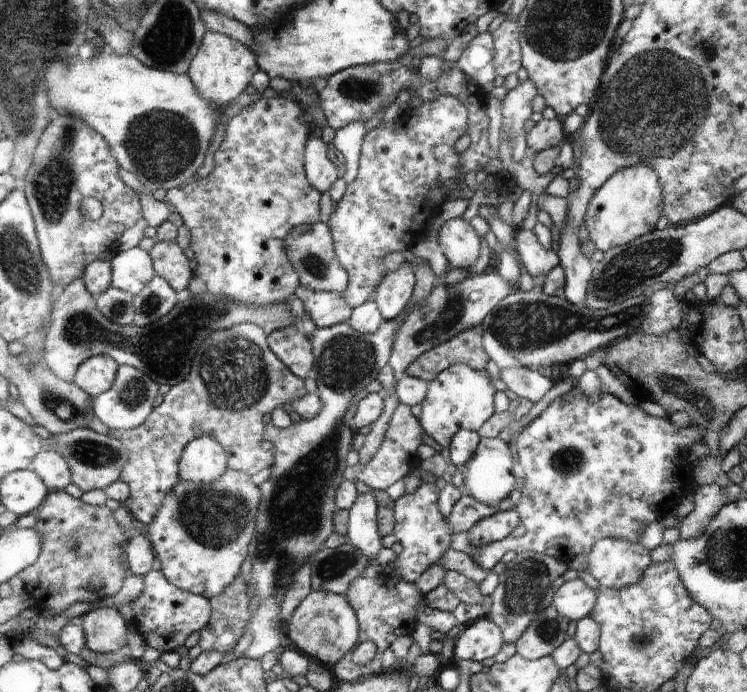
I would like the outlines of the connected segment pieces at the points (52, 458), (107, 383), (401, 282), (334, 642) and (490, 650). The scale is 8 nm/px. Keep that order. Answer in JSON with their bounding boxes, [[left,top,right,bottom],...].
[[31,448,73,491],[75,356,119,397],[372,262,414,321],[285,591,359,668],[454,617,503,661]]

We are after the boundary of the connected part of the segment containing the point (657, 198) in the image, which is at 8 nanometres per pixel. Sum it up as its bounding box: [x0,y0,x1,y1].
[587,164,662,253]

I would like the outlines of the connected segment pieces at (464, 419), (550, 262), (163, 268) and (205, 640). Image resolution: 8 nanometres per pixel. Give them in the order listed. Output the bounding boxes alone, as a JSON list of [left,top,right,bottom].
[[418,363,496,449],[515,229,560,277],[151,241,192,292],[200,578,253,654]]

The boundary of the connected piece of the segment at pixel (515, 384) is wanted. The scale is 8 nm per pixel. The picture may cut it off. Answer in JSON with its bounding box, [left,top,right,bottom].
[500,368,554,403]

